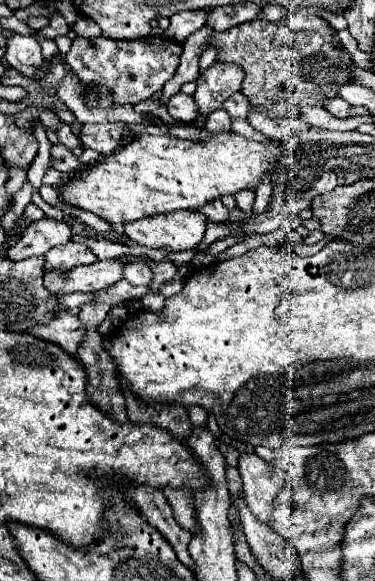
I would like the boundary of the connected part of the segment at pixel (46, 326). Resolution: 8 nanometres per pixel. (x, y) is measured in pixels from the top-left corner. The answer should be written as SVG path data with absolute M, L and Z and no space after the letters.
M59 313L59 317L53 317L53 321L35 325L33 329L27 329L27 333L33 335L33 337L37 337L37 339L55 343L61 349L65 349L71 357L79 359L77 349L83 343L85 327L79 321L79 317L73 317L69 313Z

